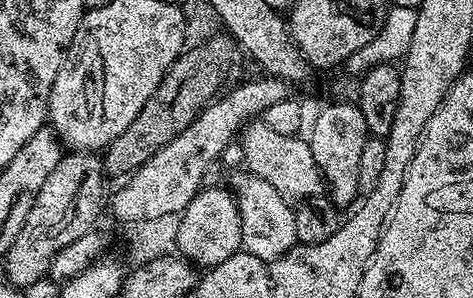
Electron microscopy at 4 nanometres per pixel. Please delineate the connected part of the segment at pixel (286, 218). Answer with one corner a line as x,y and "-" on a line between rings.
241,172
232,174
228,185
238,202
242,220
242,249
256,255
256,259
265,261
280,259
289,249
293,249
298,244
294,205
286,201
284,195
276,191
276,187
272,187
255,173

